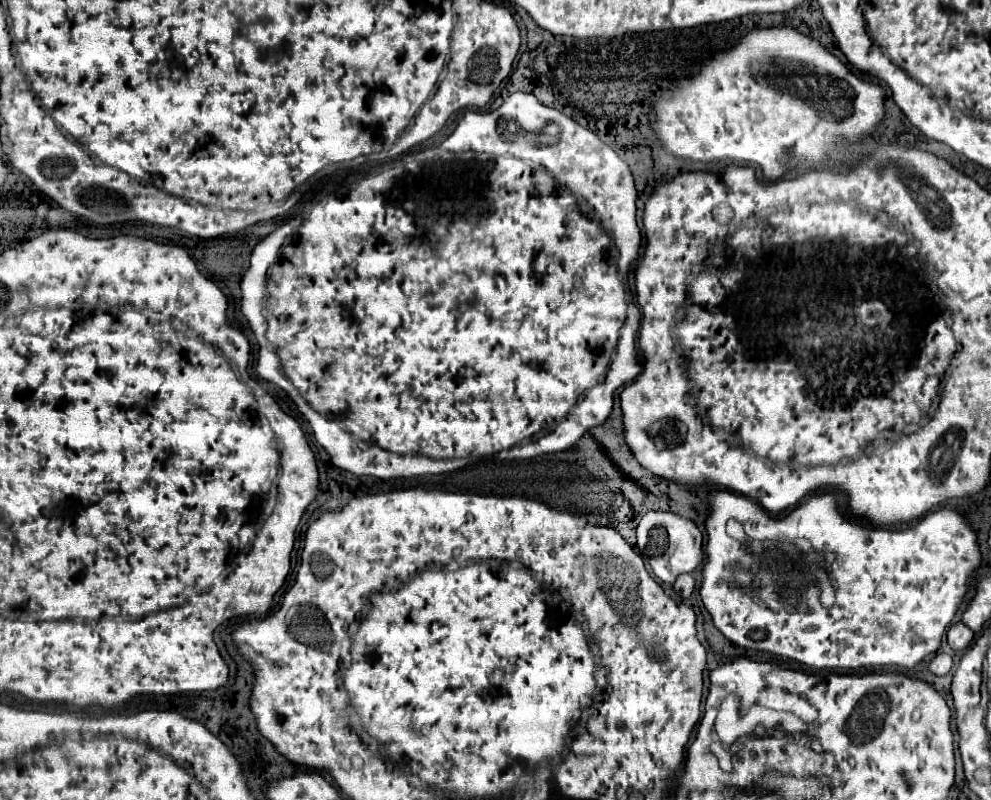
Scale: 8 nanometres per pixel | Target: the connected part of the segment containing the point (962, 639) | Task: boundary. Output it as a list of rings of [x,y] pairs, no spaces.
[[[963,623],[951,625],[951,629],[949,629],[949,633],[947,633],[949,647],[951,647],[953,651],[963,651],[963,649],[967,649],[967,647],[971,645],[973,637],[975,637],[975,633],[973,633],[969,627],[965,627]]]

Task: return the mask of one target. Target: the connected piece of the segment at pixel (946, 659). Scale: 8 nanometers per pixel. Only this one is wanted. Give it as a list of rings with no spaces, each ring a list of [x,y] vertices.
[[[935,655],[935,659],[929,663],[929,671],[935,673],[935,675],[947,675],[953,667],[953,661],[951,661],[951,655]]]

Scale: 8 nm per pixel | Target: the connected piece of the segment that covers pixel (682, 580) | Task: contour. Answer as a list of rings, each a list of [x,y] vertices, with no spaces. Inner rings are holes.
[[[687,573],[679,575],[677,581],[675,581],[675,593],[681,595],[683,599],[689,599],[691,593],[693,593],[693,585],[695,585],[695,581],[693,581],[691,575],[687,575]]]

